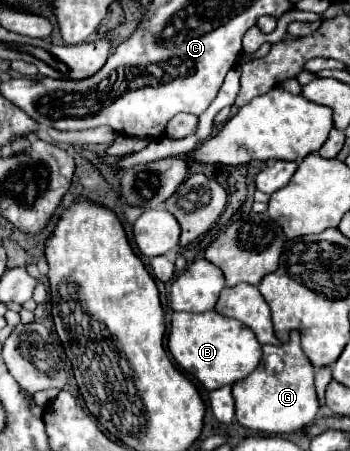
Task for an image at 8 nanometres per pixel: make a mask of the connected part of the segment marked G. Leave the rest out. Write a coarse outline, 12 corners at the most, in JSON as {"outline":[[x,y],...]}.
{"outline":[[299,333],[233,383],[235,419],[275,435],[319,415]]}

